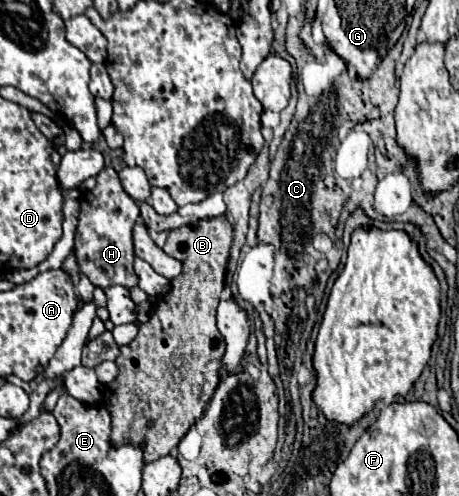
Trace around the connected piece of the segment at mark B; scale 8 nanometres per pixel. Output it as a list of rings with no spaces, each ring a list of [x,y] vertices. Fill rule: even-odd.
[[[224,217],[204,219],[178,227],[168,233],[164,253],[182,263],[182,273],[170,283],[170,293],[164,295],[164,303],[156,305],[154,315],[160,325],[142,325],[140,337],[130,345],[120,347],[120,357],[116,359],[120,367],[118,379],[108,385],[108,411],[112,417],[110,441],[114,447],[140,445],[144,453],[144,463],[156,461],[170,455],[184,433],[202,417],[206,405],[210,403],[218,387],[218,369],[224,351],[224,339],[216,327],[216,307],[220,293],[224,289],[226,263],[232,247],[232,225]]]

